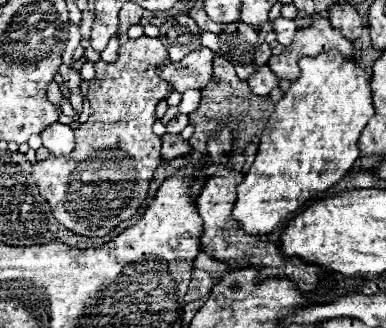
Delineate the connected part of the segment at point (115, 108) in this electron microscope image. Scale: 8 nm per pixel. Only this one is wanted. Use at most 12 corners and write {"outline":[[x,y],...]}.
{"outline":[[160,38],[94,62],[70,156],[32,166],[54,218],[108,236],[162,162]]}

